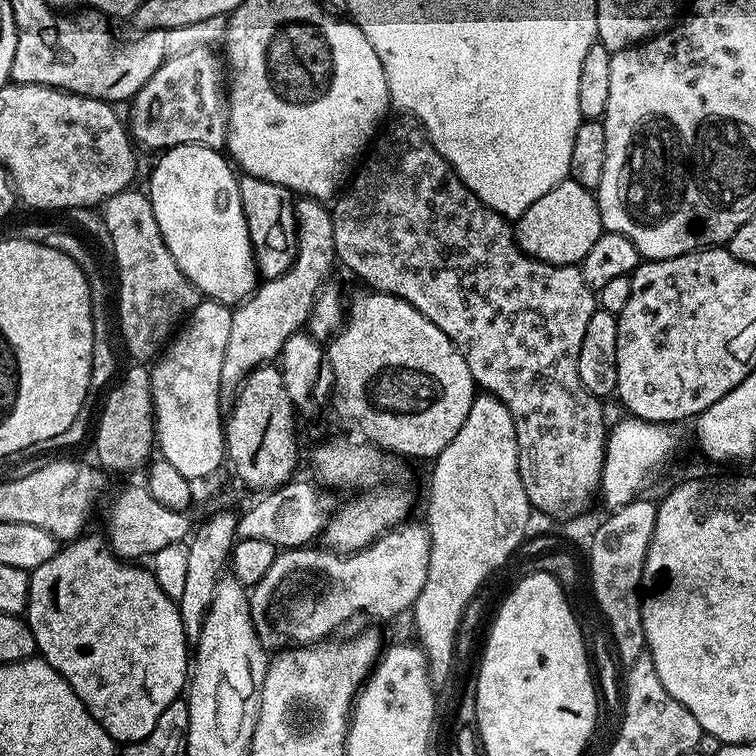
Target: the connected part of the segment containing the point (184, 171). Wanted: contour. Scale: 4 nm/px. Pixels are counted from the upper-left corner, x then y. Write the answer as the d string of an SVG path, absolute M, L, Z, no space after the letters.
M184 144L161 151L158 158L160 161L152 168L146 195L152 204L154 218L158 218L158 230L162 230L162 238L170 254L174 254L174 262L178 262L178 270L182 270L184 277L199 290L201 297L229 306L239 304L255 292L258 273L256 259L252 257L242 198L238 194L240 181L229 157L223 151L207 148L206 145Z

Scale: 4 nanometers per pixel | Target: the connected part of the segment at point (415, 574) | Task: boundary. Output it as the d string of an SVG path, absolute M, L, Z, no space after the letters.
M405 522L396 528L391 528L385 532L383 536L379 536L372 544L360 548L356 552L343 553L333 552L323 546L305 546L303 548L289 548L281 551L274 558L274 566L270 566L270 570L266 570L265 576L262 577L262 582L258 582L250 590L248 605L252 611L252 621L254 622L254 630L260 639L260 645L265 650L283 650L289 646L303 646L306 644L314 644L323 642L339 630L343 624L351 622L355 616L369 616L372 620L392 620L395 616L400 616L404 611L406 613L413 607L416 599L422 592L422 588L426 585L427 568L430 566L431 552L431 535L427 527L423 523L412 524L413 522Z

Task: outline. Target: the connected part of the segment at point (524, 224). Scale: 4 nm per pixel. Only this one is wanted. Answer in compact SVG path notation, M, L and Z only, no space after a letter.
M572 179L563 180L550 194L542 194L526 214L514 221L516 244L536 260L547 264L579 264L605 232L595 195Z

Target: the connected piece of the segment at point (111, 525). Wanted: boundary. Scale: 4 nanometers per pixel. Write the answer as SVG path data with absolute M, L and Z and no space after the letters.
M147 487L124 488L113 498L112 505L108 508L107 541L117 557L151 558L155 552L162 550L162 546L179 544L189 539L194 528L194 520L188 515L187 511L170 510L170 506L162 506L162 502L154 502Z

